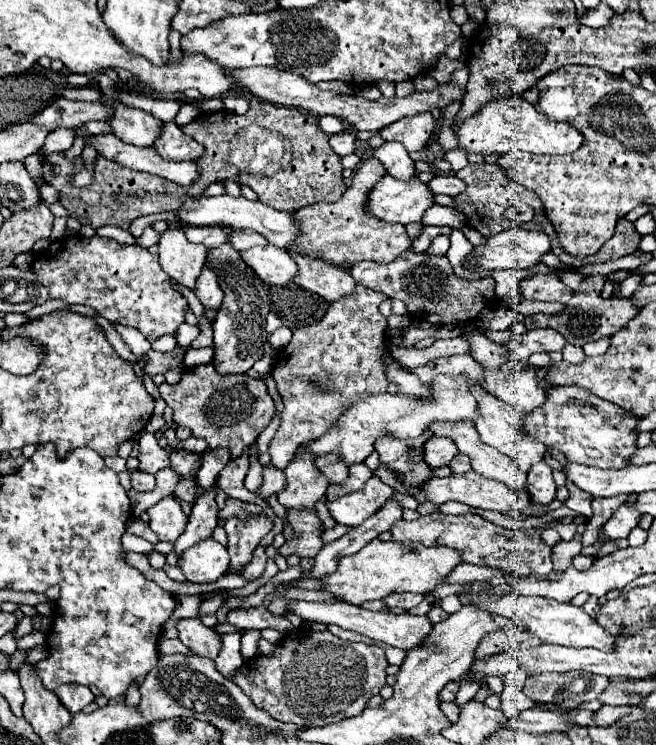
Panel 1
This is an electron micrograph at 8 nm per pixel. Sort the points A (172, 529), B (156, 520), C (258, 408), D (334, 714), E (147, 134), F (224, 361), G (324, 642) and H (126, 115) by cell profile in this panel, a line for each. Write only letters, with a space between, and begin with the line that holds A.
A B
C
D G
E H
F

